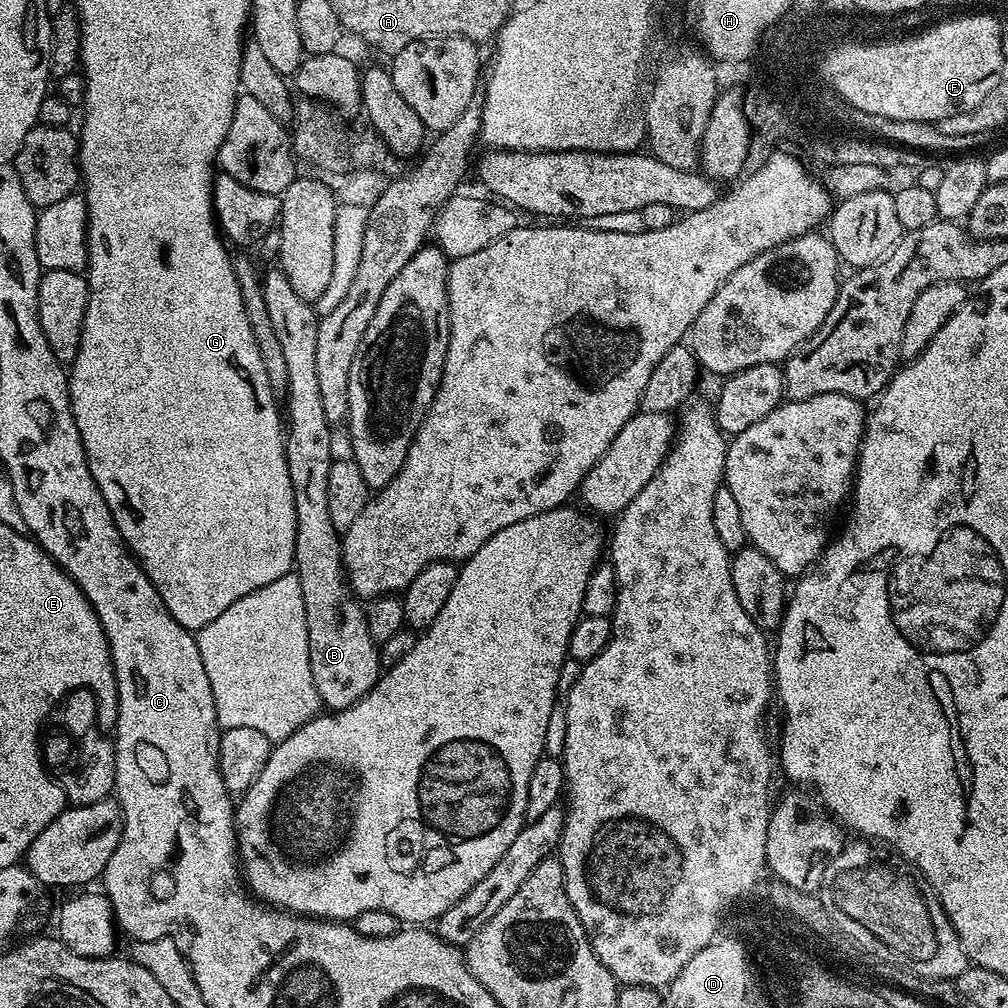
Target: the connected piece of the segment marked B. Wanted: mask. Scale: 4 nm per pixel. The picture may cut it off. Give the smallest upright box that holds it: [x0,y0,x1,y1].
[262,270,382,712]

